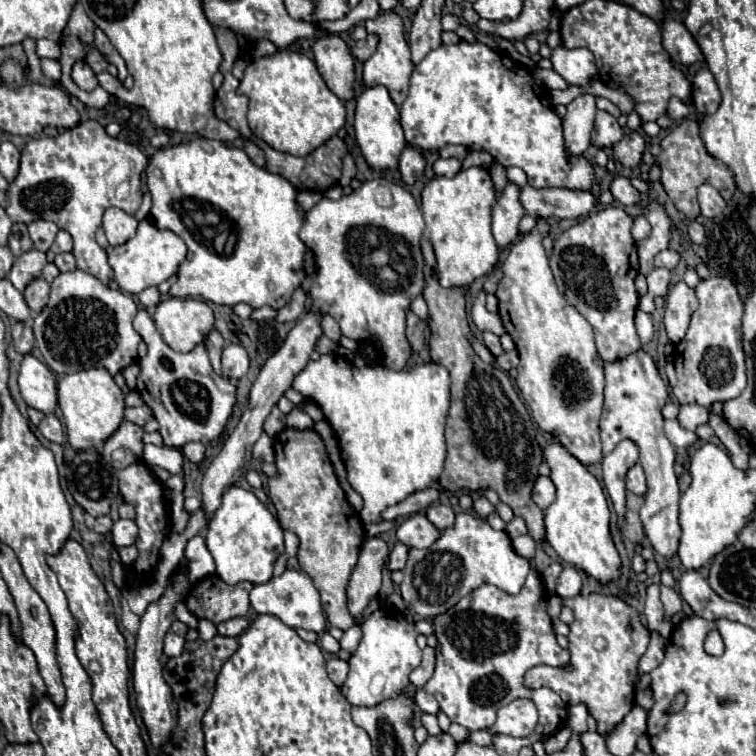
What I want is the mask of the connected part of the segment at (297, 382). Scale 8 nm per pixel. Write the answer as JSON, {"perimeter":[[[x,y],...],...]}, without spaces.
{"perimeter":[[[321,355],[317,361],[311,359],[305,369],[295,375],[293,389],[299,391],[303,399],[319,405],[325,419],[335,429],[349,473],[349,483],[365,501],[365,507],[361,509],[361,519],[365,523],[381,521],[379,513],[385,507],[437,483],[447,455],[443,433],[449,409],[449,373],[443,365],[425,363],[401,371],[393,371],[385,365],[357,369],[337,355]]]}

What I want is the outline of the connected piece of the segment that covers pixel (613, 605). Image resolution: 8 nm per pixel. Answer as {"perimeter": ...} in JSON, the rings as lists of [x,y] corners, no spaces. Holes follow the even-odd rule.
{"perimeter":[[[577,595],[563,599],[567,607],[573,609],[573,623],[569,625],[569,651],[573,673],[563,667],[555,668],[539,665],[525,673],[527,687],[549,687],[567,705],[587,703],[589,713],[597,721],[597,733],[607,735],[635,705],[635,677],[637,661],[649,645],[649,631],[639,623],[639,615],[623,599],[615,595]],[[633,623],[633,629],[629,629]]]}

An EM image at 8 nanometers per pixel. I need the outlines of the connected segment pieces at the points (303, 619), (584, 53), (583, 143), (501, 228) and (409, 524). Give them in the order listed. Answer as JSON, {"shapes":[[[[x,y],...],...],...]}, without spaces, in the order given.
{"shapes":[[[[285,569],[283,575],[273,577],[265,585],[255,585],[251,591],[251,607],[259,615],[265,615],[265,613],[275,615],[277,619],[281,619],[285,625],[293,629],[307,629],[307,631],[321,633],[325,631],[325,625],[327,625],[319,591],[313,587],[313,581],[307,577],[307,573],[295,571],[295,569]]],[[[559,45],[551,53],[551,63],[553,69],[569,83],[569,85],[579,85],[585,87],[591,77],[597,75],[595,67],[595,57],[587,47],[579,49],[567,49]]],[[[585,93],[567,105],[567,115],[563,117],[565,145],[573,155],[581,155],[591,143],[593,119],[595,119],[595,95]]],[[[507,183],[501,199],[493,207],[493,237],[499,247],[505,249],[521,237],[517,227],[523,215],[525,213],[519,203],[519,187],[515,183]]],[[[415,513],[407,517],[397,529],[397,539],[407,547],[415,547],[415,549],[427,549],[439,537],[441,531],[425,517],[425,513]]]]}

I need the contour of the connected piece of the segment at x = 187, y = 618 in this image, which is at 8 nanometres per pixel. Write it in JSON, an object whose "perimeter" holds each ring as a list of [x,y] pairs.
{"perimeter":[[[179,601],[179,603],[175,605],[175,617],[177,617],[179,621],[183,621],[187,627],[197,627],[197,617],[187,609],[187,605],[185,605],[183,601]]]}

